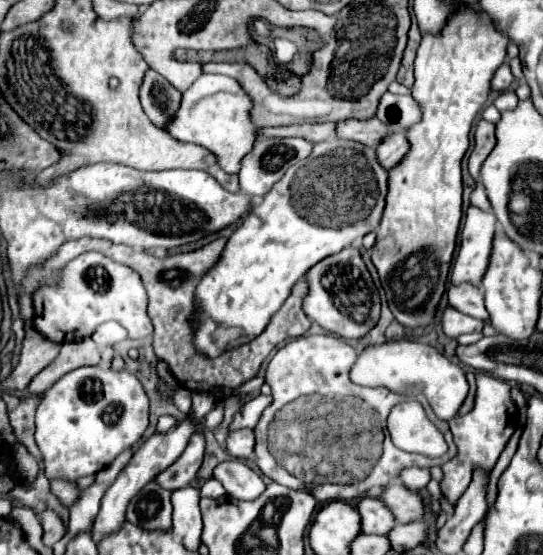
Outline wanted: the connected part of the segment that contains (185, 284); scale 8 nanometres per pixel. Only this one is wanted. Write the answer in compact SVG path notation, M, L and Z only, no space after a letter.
M224 237L214 239L212 243L194 249L194 251L186 251L186 253L174 253L174 255L166 255L164 259L152 257L148 253L140 253L136 249L130 247L114 247L112 243L104 241L104 239L78 239L78 241L70 241L66 245L62 245L62 249L42 267L42 269L32 269L28 273L28 277L24 279L24 295L20 297L20 313L24 317L24 321L28 321L32 317L32 293L38 290L38 285L56 285L61 269L66 265L66 261L86 253L86 251L102 251L106 255L110 255L112 259L120 261L122 265L132 267L134 271L140 273L142 283L146 287L148 293L148 315L152 319L154 325L154 337L152 337L152 347L158 359L166 361L174 373L174 377L180 381L180 385L188 391L208 391L214 385L224 385L228 389L238 389L242 383L250 381L256 377L262 361L270 355L270 351L282 343L284 339L294 339L304 335L312 321L302 313L302 297L306 295L306 281L300 281L296 285L296 289L290 293L290 297L284 301L284 309L282 315L274 315L270 319L270 325L264 329L262 337L256 337L254 341L232 349L228 353L222 353L222 357L216 357L214 361L206 361L204 357L198 357L198 353L194 353L194 345L190 345L190 337L192 337L192 329L188 323L190 317L190 309L194 307L194 289L202 277L204 271L208 271L220 257L222 249L226 245Z

